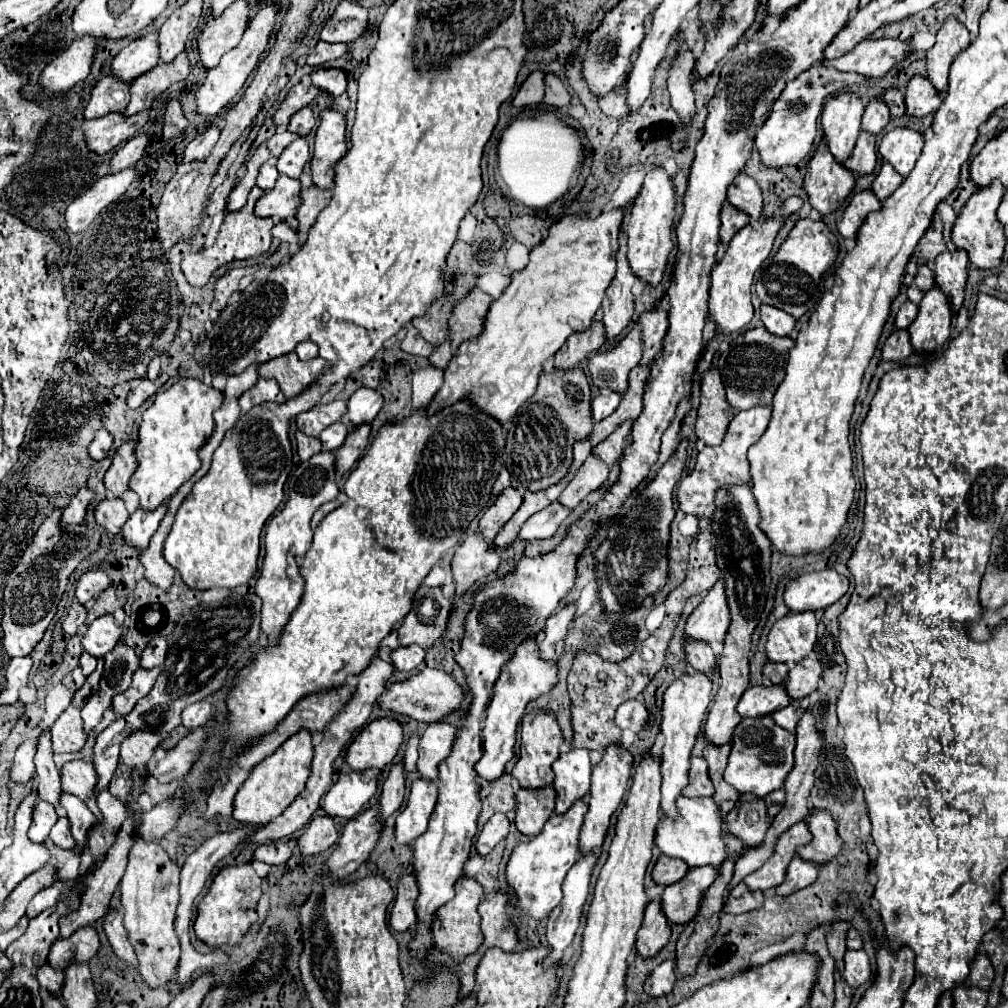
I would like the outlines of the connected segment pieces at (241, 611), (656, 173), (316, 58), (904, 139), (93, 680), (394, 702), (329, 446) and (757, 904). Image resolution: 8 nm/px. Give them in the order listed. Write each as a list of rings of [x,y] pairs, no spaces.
[[[230,594],[220,602],[200,604],[180,616],[174,630],[174,642],[166,656],[164,670],[158,676],[152,692],[142,698],[134,710],[114,724],[110,724],[104,732],[98,734],[94,746],[94,768],[98,772],[96,792],[106,788],[120,758],[120,744],[138,730],[154,730],[162,736],[172,732],[182,724],[182,710],[188,704],[200,702],[208,696],[214,696],[226,682],[228,672],[240,662],[240,656],[246,654],[250,646],[254,646],[260,638],[260,610],[262,600],[250,594]]]
[[[662,168],[648,172],[640,194],[634,200],[634,206],[628,216],[626,236],[628,236],[628,262],[636,278],[640,278],[648,286],[658,286],[662,282],[662,272],[668,266],[668,254],[672,252],[672,236],[670,226],[674,218],[674,186],[668,174]]]
[[[320,40],[316,44],[316,48],[314,48],[314,52],[308,56],[308,64],[322,66],[326,62],[344,58],[348,52],[350,52],[350,46],[348,44],[330,44],[330,42],[322,42]]]
[[[896,128],[884,134],[880,142],[880,154],[888,164],[896,168],[900,176],[908,176],[910,170],[916,166],[924,146],[924,136],[912,128]]]
[[[102,662],[98,664],[98,668],[86,678],[86,684],[76,690],[72,704],[60,714],[60,718],[54,722],[52,730],[50,730],[50,738],[52,738],[52,752],[54,754],[62,754],[62,752],[80,752],[84,748],[86,742],[86,734],[82,730],[82,718],[80,718],[80,710],[86,704],[86,698],[90,698],[90,694],[94,694],[94,690],[98,690],[98,682],[102,676]]]
[[[424,668],[420,674],[404,680],[404,682],[392,684],[380,696],[378,706],[384,710],[394,710],[394,712],[406,714],[406,716],[420,720],[420,722],[440,722],[448,714],[458,710],[462,706],[462,702],[464,702],[464,688],[456,682],[454,676],[450,676],[438,668]]]
[[[336,422],[330,428],[322,430],[322,434],[320,434],[322,452],[334,452],[334,450],[338,450],[344,444],[346,434],[348,434],[348,430],[346,430],[346,426],[342,422]]]
[[[738,884],[730,894],[728,894],[728,912],[730,914],[744,914],[762,908],[764,904],[764,894],[762,892],[752,892],[746,884]]]

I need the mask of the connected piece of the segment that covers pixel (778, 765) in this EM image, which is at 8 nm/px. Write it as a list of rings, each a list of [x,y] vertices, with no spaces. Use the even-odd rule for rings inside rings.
[[[772,716],[742,718],[732,736],[732,752],[724,770],[724,780],[740,794],[750,792],[762,798],[784,786],[784,780],[794,766],[794,746],[794,734],[774,724]]]

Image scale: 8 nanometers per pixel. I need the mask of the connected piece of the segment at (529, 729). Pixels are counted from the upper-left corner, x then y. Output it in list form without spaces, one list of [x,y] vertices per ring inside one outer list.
[[[530,712],[522,720],[522,746],[520,746],[520,760],[516,762],[512,776],[518,784],[526,790],[538,790],[542,786],[552,786],[552,762],[560,754],[562,746],[562,732],[552,712]]]

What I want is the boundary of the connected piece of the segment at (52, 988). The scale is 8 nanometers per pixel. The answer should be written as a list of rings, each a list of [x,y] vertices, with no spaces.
[[[50,964],[42,966],[36,974],[40,986],[48,992],[48,994],[58,994],[60,996],[60,990],[62,990],[62,982],[64,982],[64,972],[62,970],[56,970],[52,968]]]

